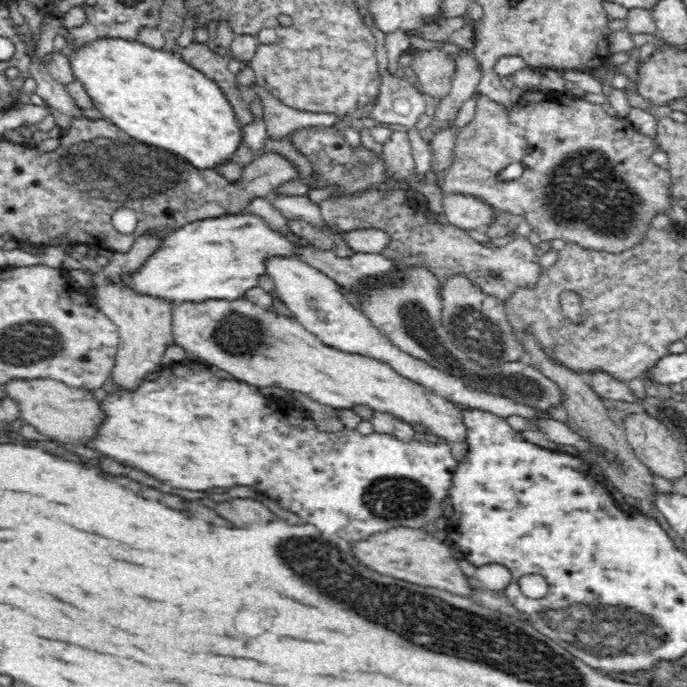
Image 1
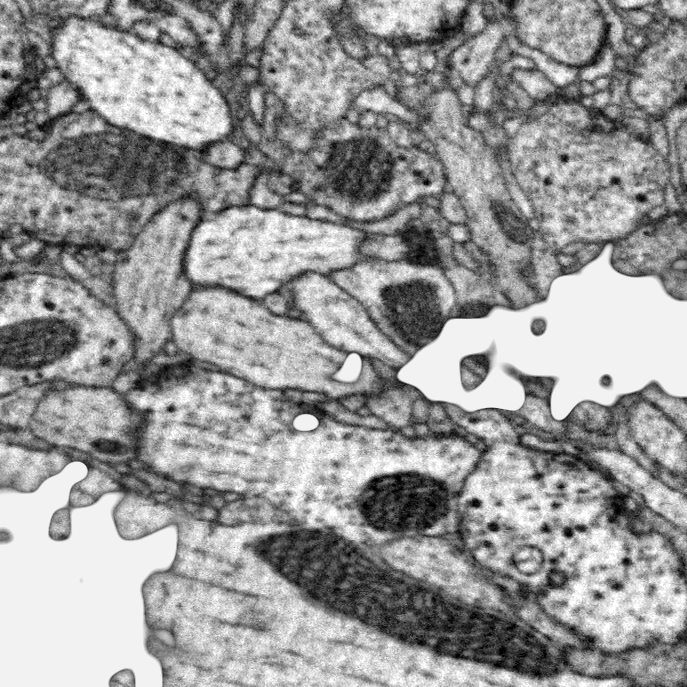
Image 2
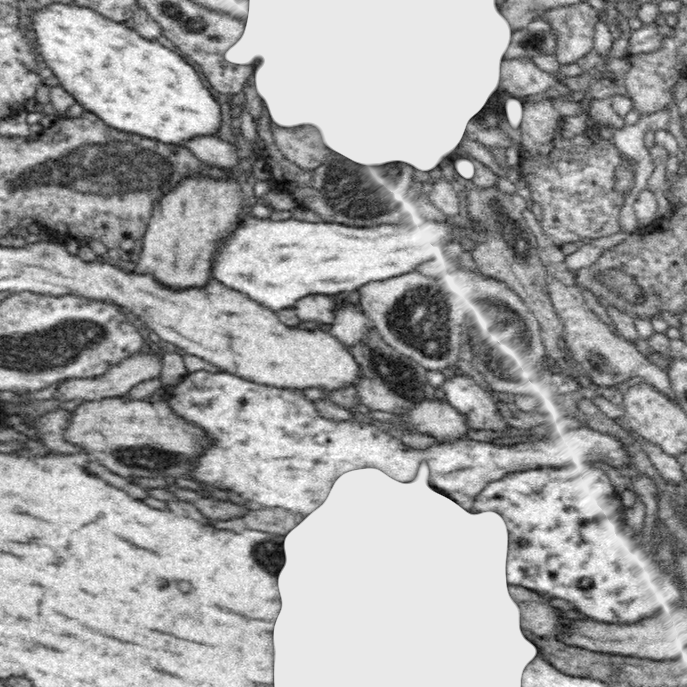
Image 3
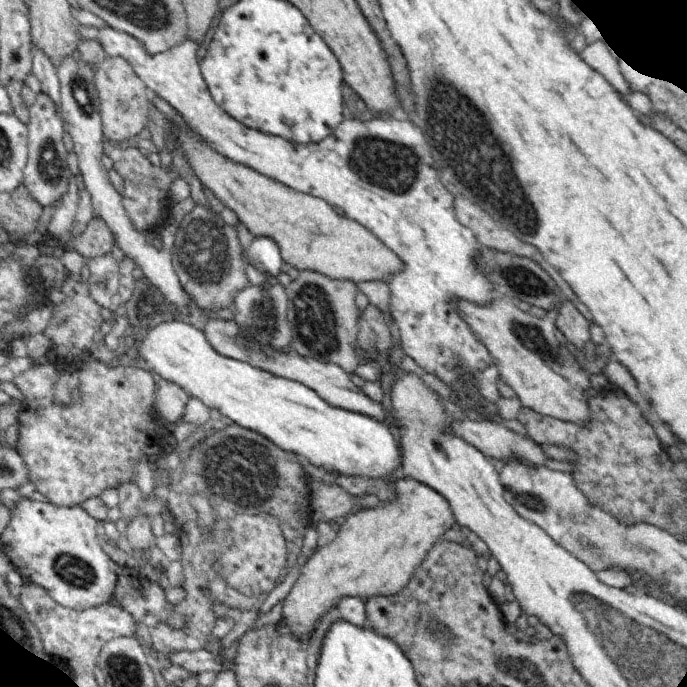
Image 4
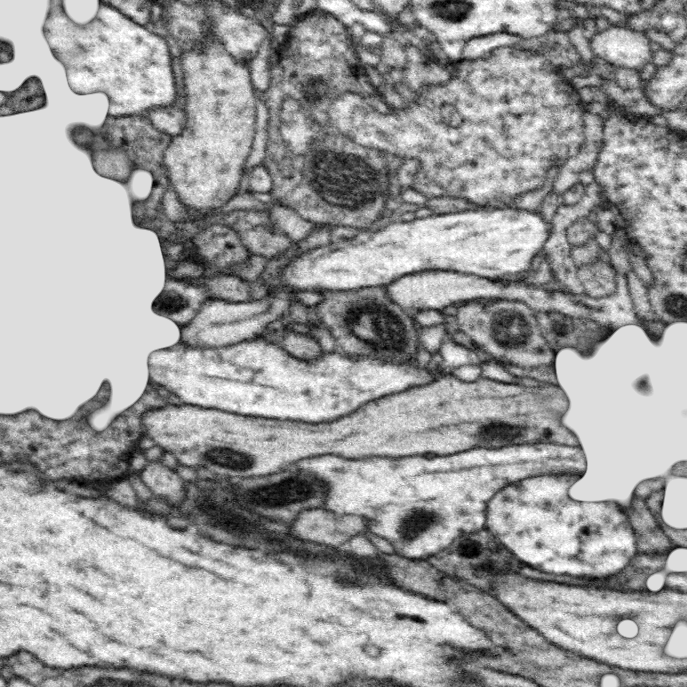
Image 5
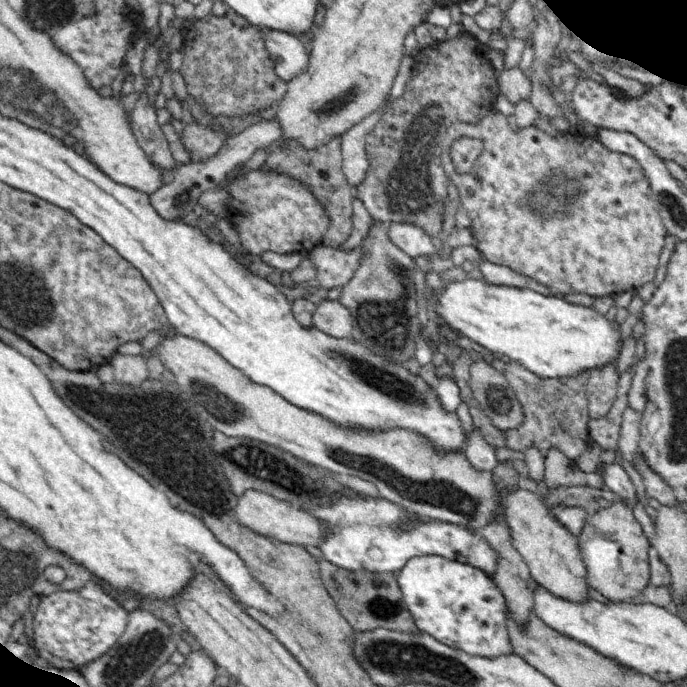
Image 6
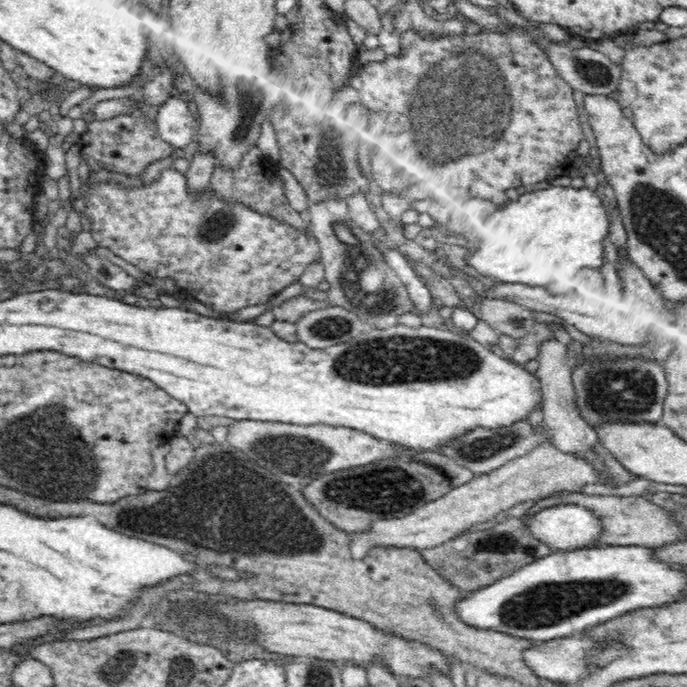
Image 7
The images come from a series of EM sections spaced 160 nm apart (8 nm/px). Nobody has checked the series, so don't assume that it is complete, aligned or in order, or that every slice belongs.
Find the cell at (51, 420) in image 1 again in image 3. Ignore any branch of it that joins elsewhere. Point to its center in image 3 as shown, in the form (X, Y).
(132, 438)

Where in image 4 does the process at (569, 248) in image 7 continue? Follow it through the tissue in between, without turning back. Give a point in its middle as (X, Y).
(288, 413)

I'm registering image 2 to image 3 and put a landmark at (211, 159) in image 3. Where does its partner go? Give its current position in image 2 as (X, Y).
(207, 153)

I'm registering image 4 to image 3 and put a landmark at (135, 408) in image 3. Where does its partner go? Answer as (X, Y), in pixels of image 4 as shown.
(551, 417)

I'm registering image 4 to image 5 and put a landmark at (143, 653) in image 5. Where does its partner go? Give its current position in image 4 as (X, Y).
(685, 205)

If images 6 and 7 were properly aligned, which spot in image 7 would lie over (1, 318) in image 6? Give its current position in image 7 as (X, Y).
(34, 481)

